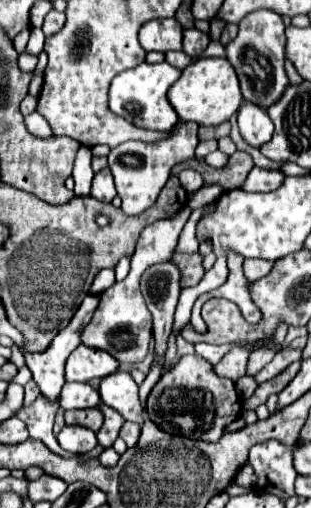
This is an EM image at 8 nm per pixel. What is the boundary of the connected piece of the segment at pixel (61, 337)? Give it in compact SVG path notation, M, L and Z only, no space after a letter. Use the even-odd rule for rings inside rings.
M87 295L73 315L71 323L53 339L49 351L41 355L25 353L25 363L31 369L33 379L41 389L41 395L45 395L47 399L59 399L61 387L65 385L65 361L69 353L81 343L81 331L93 319L99 301L101 295Z

